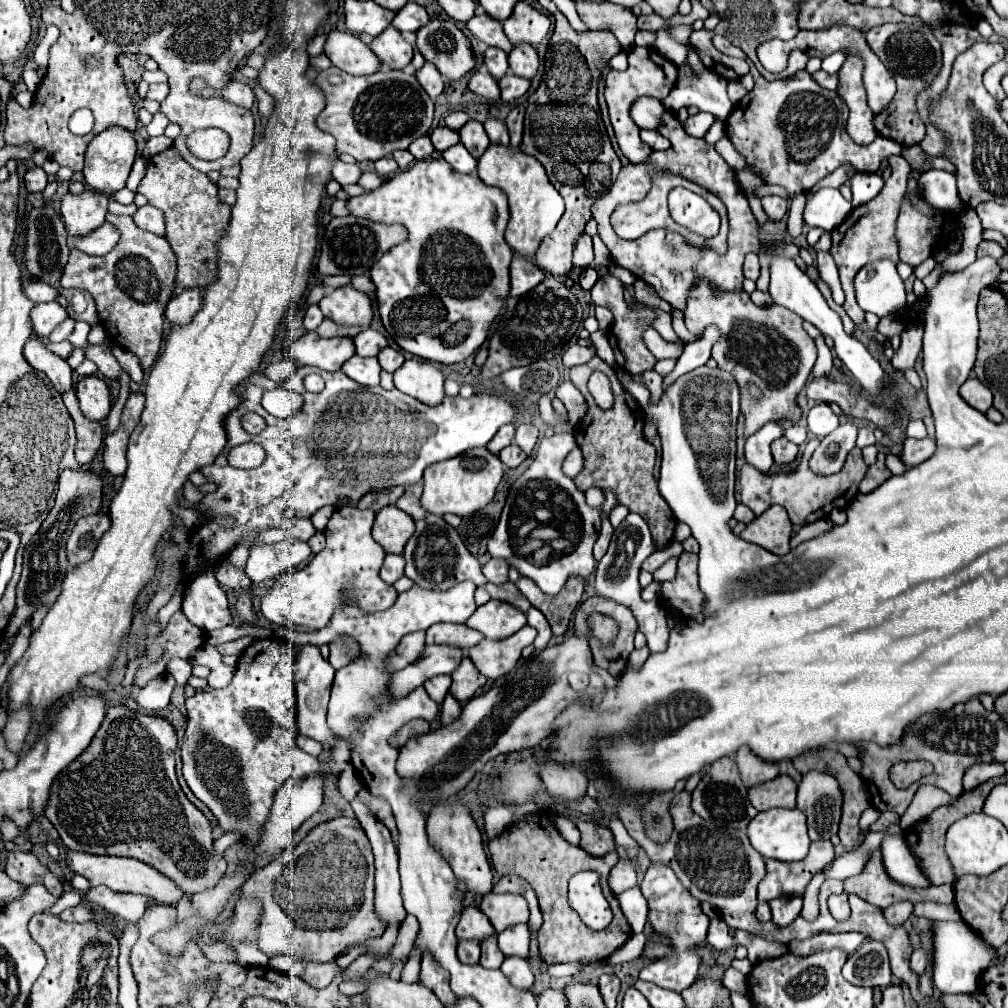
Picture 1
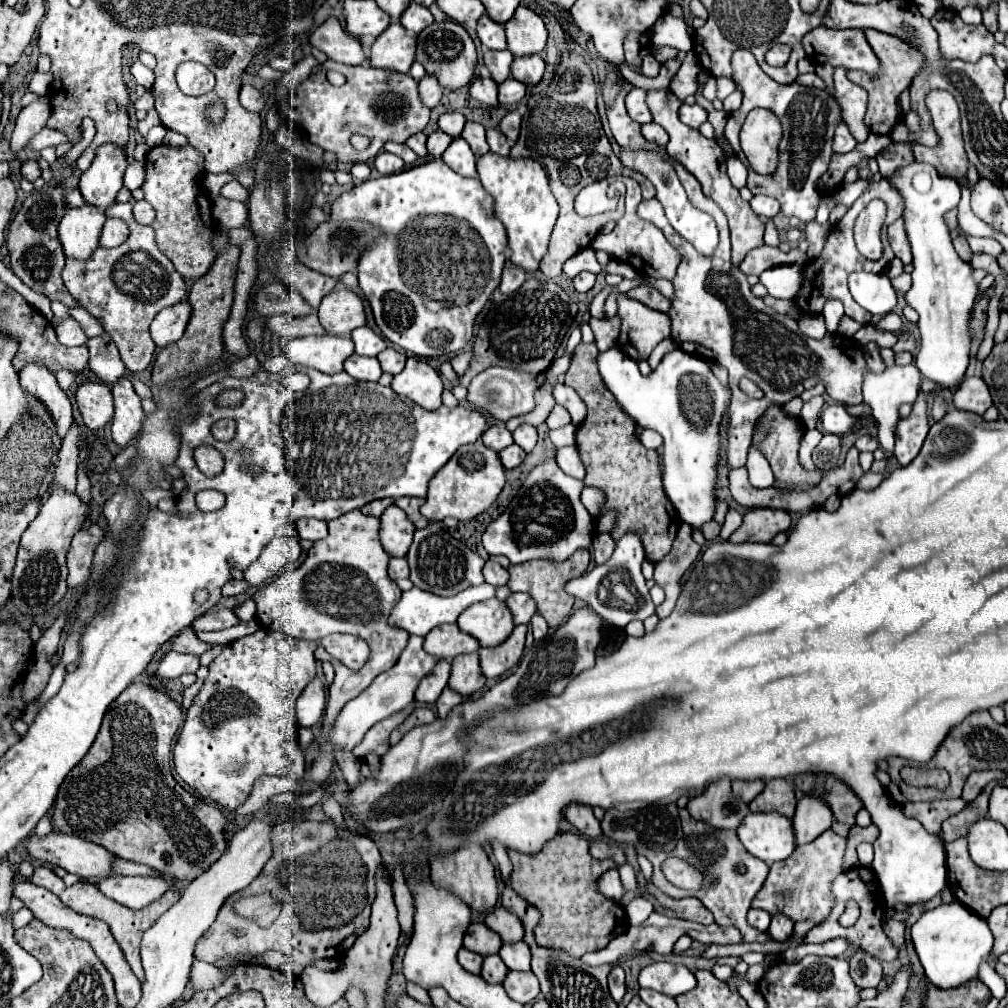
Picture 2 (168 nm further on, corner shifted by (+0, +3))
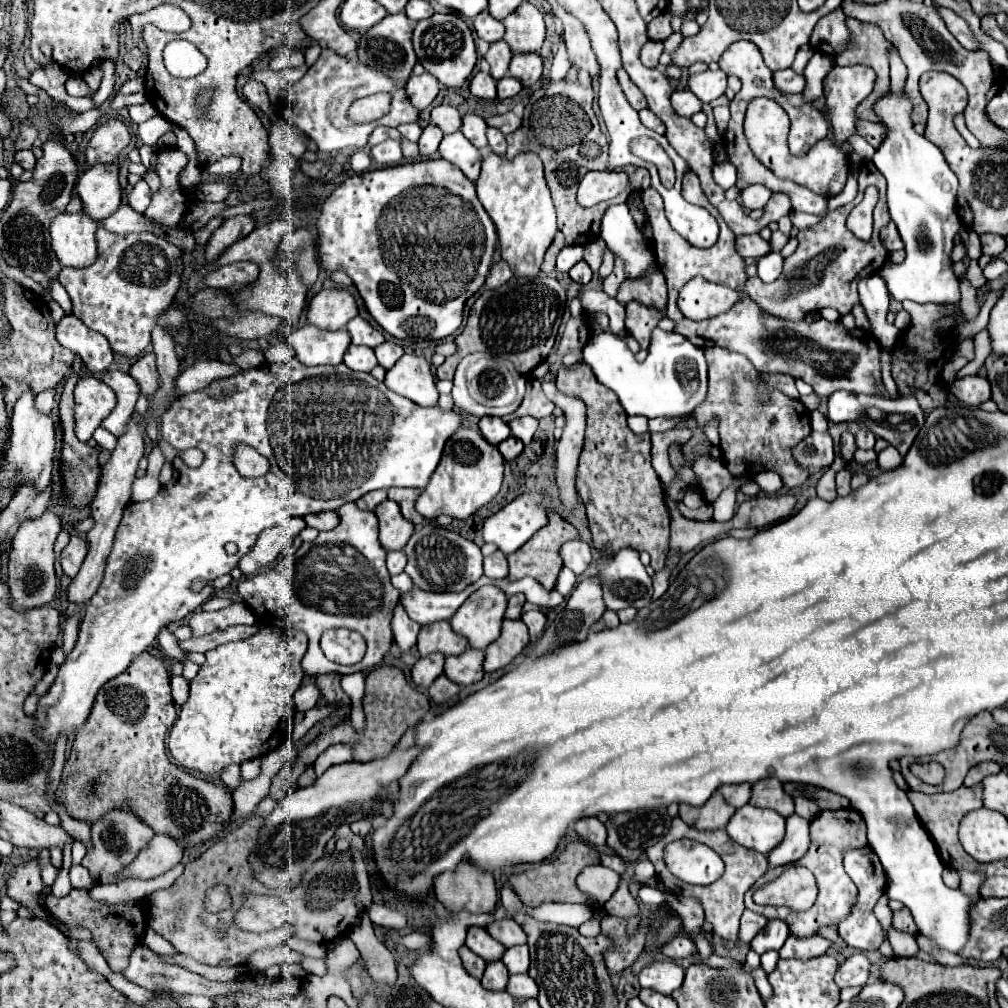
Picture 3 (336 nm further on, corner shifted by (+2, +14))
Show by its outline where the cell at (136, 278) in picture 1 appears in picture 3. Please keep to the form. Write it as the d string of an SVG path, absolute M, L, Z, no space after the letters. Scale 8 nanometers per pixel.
M97 228L97 250L99 256L93 266L89 266L87 270L63 268L59 274L59 282L63 284L63 288L71 298L73 314L85 326L107 336L115 352L123 356L139 356L151 344L151 330L155 326L157 316L173 302L173 296L181 284L181 274L183 274L181 250L171 242L165 242L165 238L159 238L149 232L121 236L121 234L111 234L105 228Z

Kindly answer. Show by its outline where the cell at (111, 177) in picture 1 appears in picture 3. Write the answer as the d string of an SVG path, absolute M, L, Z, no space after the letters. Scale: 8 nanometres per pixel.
M113 162L109 166L91 166L87 172L83 172L83 176L79 176L77 194L83 202L83 210L89 218L97 218L97 222L105 220L107 216L117 212L121 206L121 186L119 186L117 170L119 170L119 166L117 166L117 162Z

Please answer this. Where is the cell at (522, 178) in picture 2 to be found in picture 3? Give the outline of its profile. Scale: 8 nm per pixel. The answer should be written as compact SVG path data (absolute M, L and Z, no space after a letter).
M489 152L483 158L481 176L475 182L477 196L497 228L501 258L517 278L535 278L545 250L557 232L555 206L543 178L543 164L535 154L519 154L513 160Z

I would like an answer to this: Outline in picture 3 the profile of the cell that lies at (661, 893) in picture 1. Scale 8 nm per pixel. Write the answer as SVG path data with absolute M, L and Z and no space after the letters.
M655 962L641 970L639 984L641 988L657 990L659 994L671 996L683 984L683 968L673 962Z

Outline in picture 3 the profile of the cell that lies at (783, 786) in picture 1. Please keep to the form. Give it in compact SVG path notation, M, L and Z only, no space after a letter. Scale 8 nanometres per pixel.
M765 778L751 786L751 806L771 808L779 812L783 818L793 814L793 798L785 794L783 784L777 778Z

